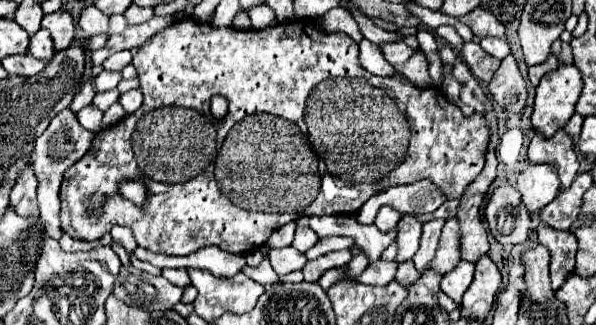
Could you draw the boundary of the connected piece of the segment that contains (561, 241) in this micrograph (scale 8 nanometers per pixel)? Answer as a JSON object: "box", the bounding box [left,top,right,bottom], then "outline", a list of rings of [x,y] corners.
{"box":[538,225,576,291],"outline":[[[546,225],[538,227],[538,241],[548,247],[550,251],[550,277],[552,277],[552,291],[564,285],[566,277],[574,271],[574,253],[576,253],[576,239],[570,231],[556,231]]]}

